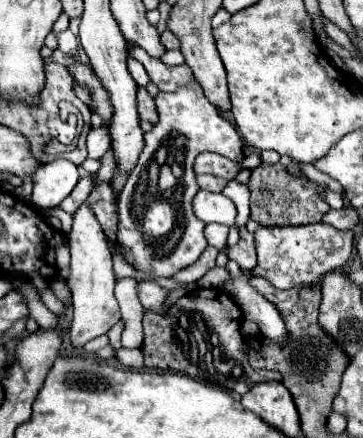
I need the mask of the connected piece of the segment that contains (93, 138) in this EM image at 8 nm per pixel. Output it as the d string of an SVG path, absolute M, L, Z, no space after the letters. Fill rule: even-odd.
M91 129L87 135L87 153L91 159L101 159L103 153L109 149L111 137L105 129Z

